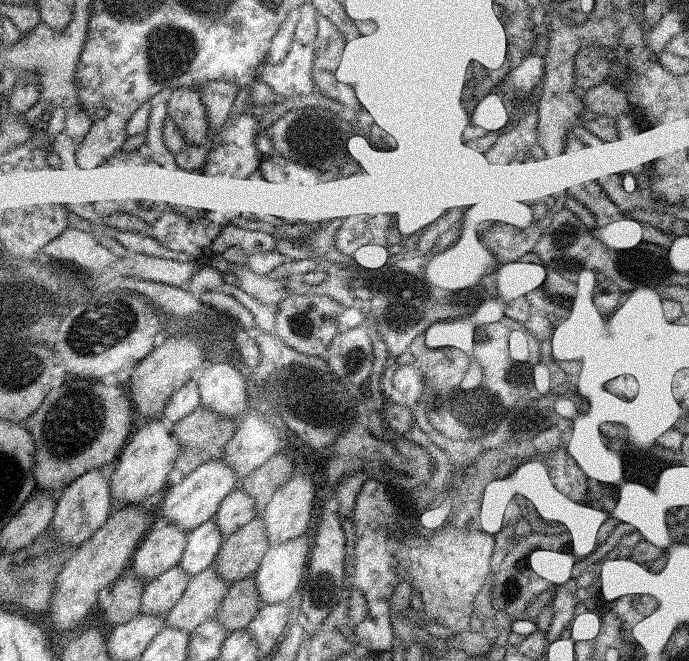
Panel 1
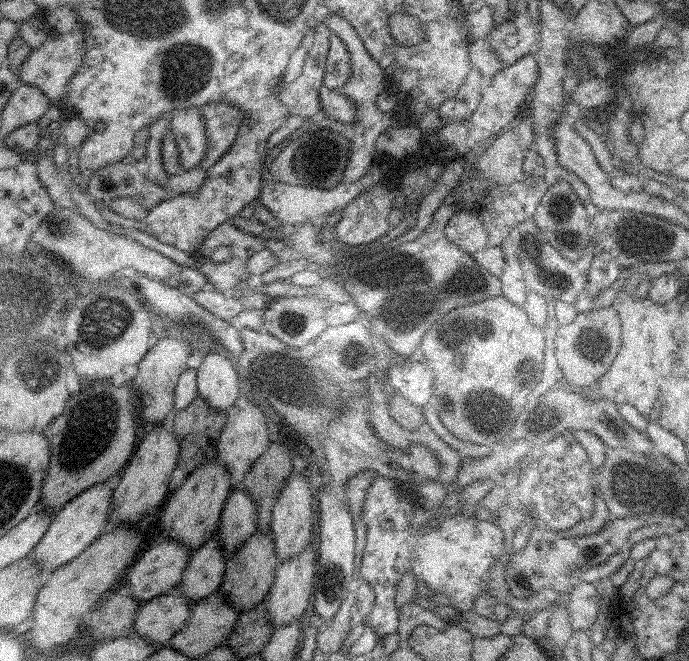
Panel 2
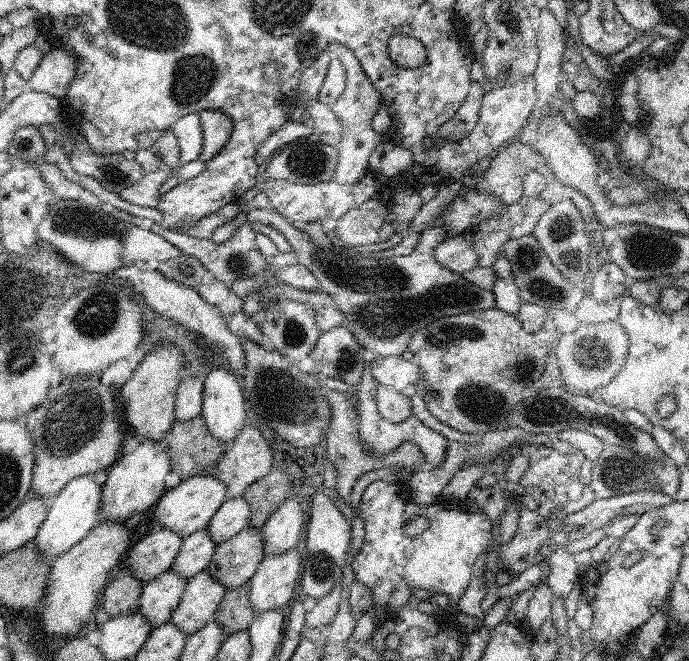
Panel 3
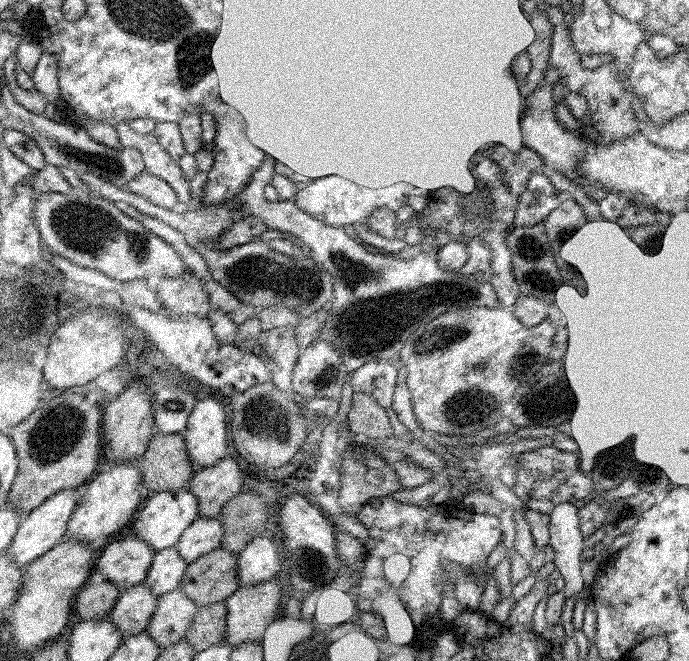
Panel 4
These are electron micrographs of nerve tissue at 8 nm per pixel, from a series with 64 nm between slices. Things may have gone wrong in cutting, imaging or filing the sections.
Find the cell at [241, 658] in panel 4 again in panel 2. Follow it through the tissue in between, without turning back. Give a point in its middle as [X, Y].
[280, 653]

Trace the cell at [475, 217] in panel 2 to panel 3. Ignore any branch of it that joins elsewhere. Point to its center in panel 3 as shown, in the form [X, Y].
[456, 255]

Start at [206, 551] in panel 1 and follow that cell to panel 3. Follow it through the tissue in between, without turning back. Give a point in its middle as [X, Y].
[198, 549]

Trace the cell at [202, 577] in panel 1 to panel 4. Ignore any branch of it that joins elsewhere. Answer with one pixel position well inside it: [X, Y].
[176, 612]

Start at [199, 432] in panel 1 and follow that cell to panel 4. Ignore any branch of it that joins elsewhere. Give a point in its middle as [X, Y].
[166, 468]

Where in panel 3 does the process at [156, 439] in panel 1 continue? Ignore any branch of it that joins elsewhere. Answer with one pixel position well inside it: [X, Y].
[135, 484]

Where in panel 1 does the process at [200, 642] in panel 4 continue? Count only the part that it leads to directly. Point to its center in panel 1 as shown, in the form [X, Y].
[242, 604]

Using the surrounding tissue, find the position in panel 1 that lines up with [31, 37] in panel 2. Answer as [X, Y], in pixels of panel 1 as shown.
[29, 28]

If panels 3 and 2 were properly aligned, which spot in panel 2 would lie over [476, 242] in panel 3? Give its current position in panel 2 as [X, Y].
[484, 220]

